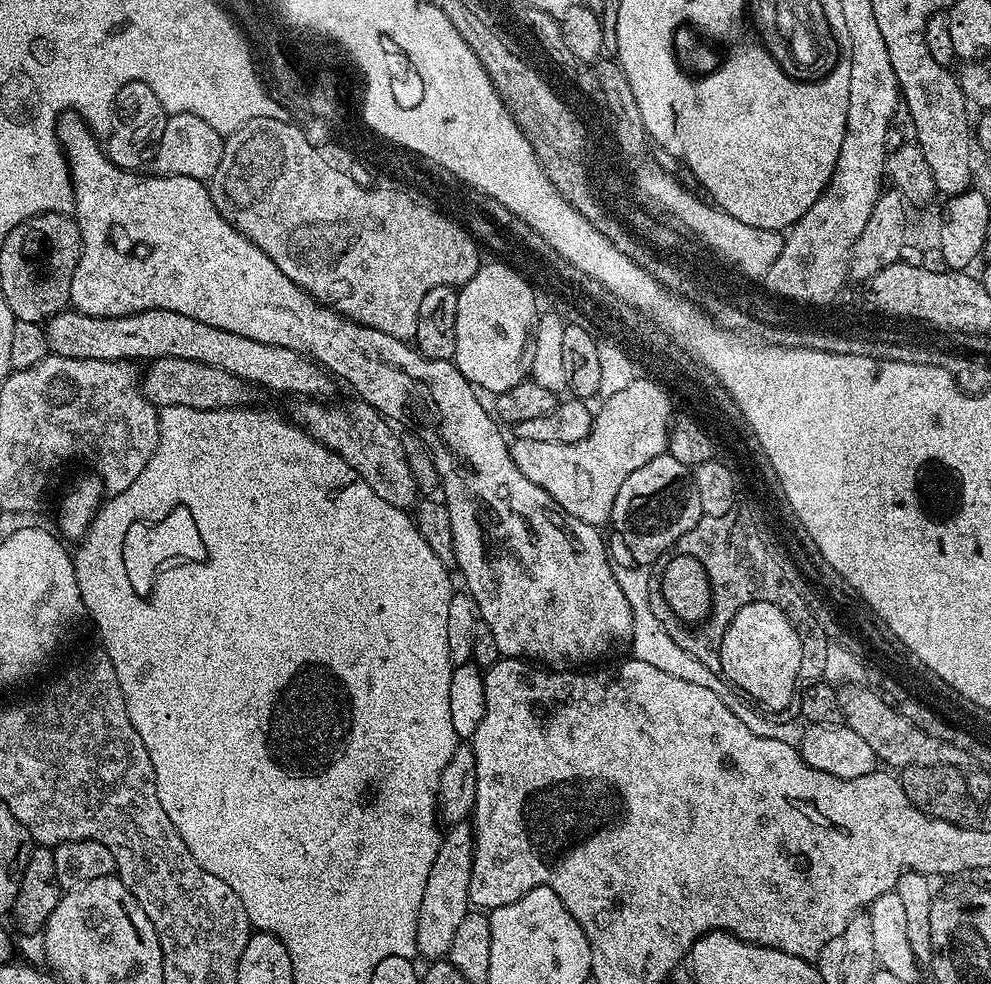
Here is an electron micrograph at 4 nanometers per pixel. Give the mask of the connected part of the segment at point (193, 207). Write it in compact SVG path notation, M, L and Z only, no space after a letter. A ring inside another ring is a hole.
M61 112L56 122L56 136L60 139L60 146L64 149L64 156L68 159L68 166L72 174L72 193L76 199L74 219L80 227L80 257L78 266L74 266L74 282L70 282L70 304L75 311L91 316L125 316L146 310L174 310L178 314L186 314L198 322L206 322L206 326L218 326L222 330L230 330L234 334L242 334L246 338L254 338L258 342L286 346L295 352L302 352L312 357L320 367L328 369L337 381L349 384L355 395L371 408L379 408L385 417L391 418L397 425L407 426L415 431L417 436L424 439L424 445L432 453L434 466L438 466L440 486L444 489L443 504L449 510L450 534L453 536L453 548L456 555L456 568L464 575L464 584L467 595L472 597L476 605L479 619L490 626L490 634L494 634L494 642L498 642L498 650L504 658L523 658L528 662L539 662L552 670L572 670L577 666L592 666L603 656L612 656L615 652L629 651L632 642L632 615L630 606L619 588L618 582L612 573L613 561L608 560L608 552L604 549L604 540L598 529L587 519L571 516L542 490L542 486L534 486L518 466L514 466L514 458L510 447L509 437L504 437L505 429L498 423L491 411L484 409L479 400L477 389L467 380L452 360L431 360L417 352L411 343L394 338L390 334L382 334L382 330L374 330L370 326L360 324L356 320L349 320L347 316L336 312L327 304L319 303L306 290L302 290L266 253L250 238L246 238L223 214L214 206L212 196L208 192L208 184L203 180L186 178L185 176L140 176L139 171L120 168L109 158L107 151L98 141L97 133L88 127L88 123L77 112ZM156 216L164 216L164 224Z

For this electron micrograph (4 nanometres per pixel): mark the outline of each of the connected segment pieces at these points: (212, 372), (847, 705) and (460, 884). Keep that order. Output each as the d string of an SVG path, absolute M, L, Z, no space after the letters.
M173 356L151 361L147 368L142 376L144 396L152 404L155 404L157 409L166 406L190 406L198 410L234 408L243 401L240 399L244 396L245 381L221 368Z
M844 692L840 701L840 714L843 723L850 730L854 730L854 734L859 734L868 743L870 750L874 750L877 761L884 763L885 760L889 769L925 768L931 764L949 761L961 770L968 768L963 752L956 751L956 748L938 740L932 740L918 726L912 725L906 717L901 716L891 703L876 699L876 696L869 695L868 692Z
M468 822L451 825L441 835L438 854L434 854L434 866L430 866L430 878L426 878L426 890L416 923L416 950L422 957L444 958L454 942L454 934L462 918L470 911L470 874L474 870L474 846L476 833Z

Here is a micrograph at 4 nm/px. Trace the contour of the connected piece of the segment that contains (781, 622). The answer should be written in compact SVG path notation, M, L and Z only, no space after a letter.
M770 601L747 603L746 606L740 607L724 631L718 665L724 678L745 697L752 699L757 705L762 704L760 706L767 711L774 711L771 712L774 714L782 714L780 712L784 711L791 702L793 705L798 690L796 682L798 683L800 678L800 639L789 613L786 614L781 608L779 603Z

